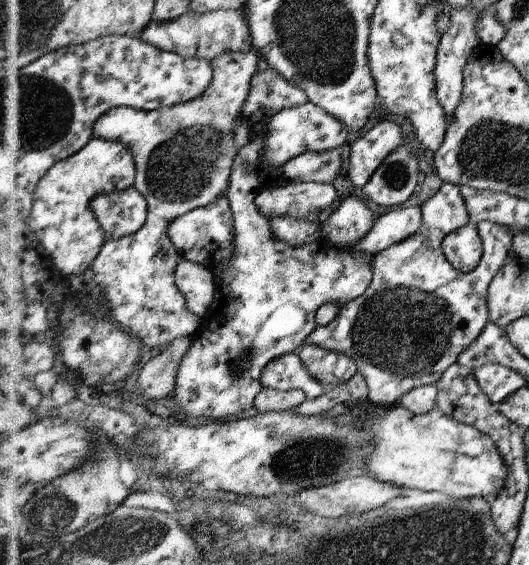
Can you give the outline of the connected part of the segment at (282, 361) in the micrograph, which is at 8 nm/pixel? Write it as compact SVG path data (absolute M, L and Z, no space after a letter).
M297 352L280 355L272 359L262 370L262 388L281 391L300 389L308 398L319 397L326 391L324 384L313 377L304 366Z

